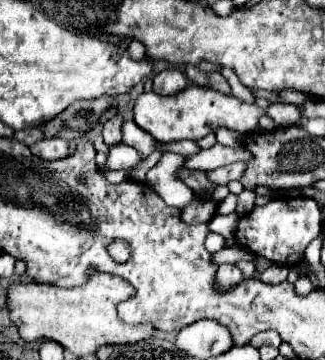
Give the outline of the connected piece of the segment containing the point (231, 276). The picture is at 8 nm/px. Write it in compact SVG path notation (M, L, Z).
M225 263L225 265L219 265L217 267L217 273L215 273L215 289L233 289L237 283L245 281L245 275L243 271L233 265L233 263Z

